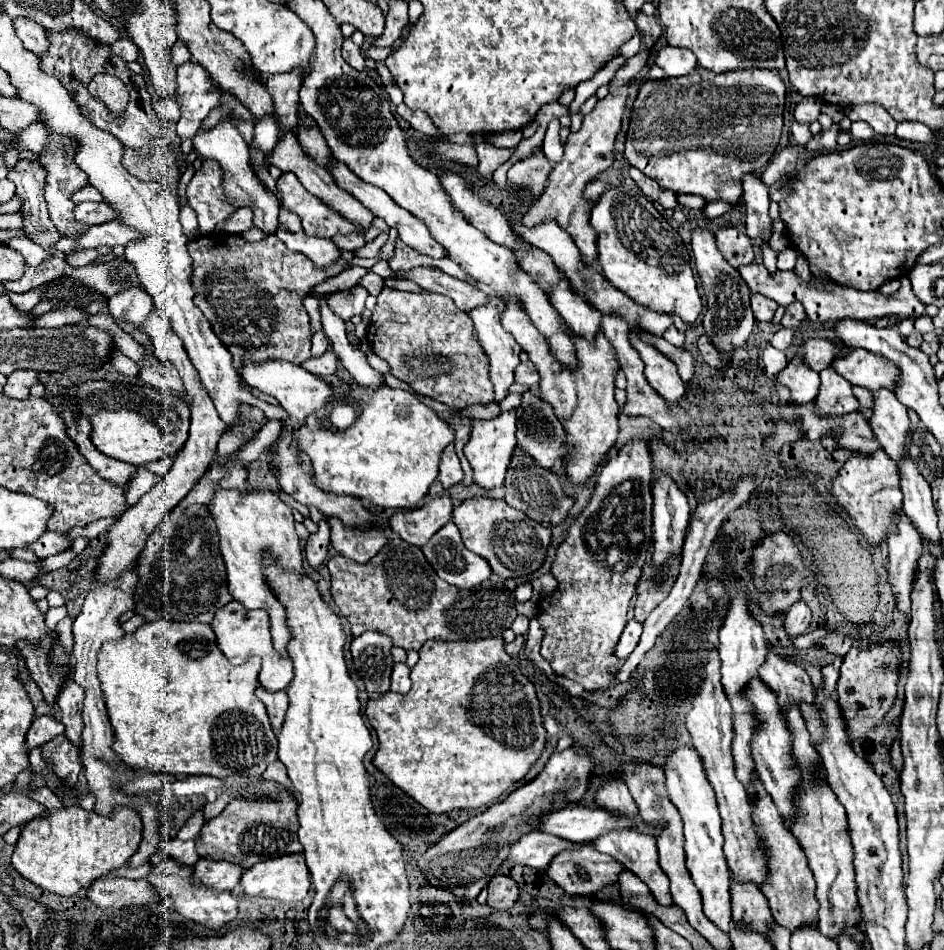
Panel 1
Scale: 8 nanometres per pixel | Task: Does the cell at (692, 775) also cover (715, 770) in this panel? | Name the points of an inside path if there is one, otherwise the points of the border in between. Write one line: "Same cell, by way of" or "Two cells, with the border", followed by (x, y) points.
Two cells, with the border (692, 746), (698, 751), (699, 757), (702, 758), (703, 773), (706, 773), (707, 781), (710, 782), (714, 789), (715, 801), (718, 805), (722, 825)

